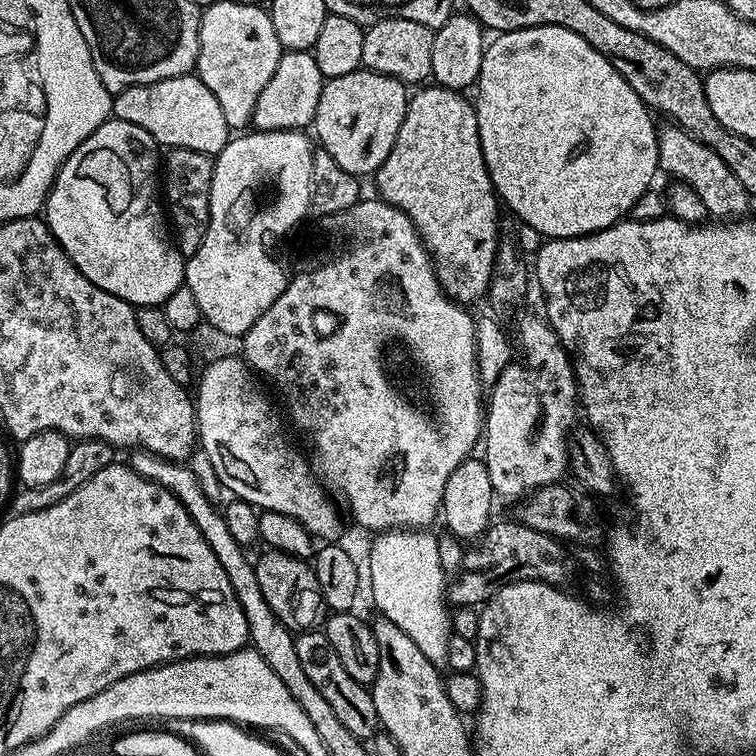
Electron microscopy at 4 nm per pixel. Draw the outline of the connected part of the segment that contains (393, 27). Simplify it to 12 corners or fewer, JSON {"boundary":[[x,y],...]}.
{"boundary":[[397,16],[364,28],[362,65],[405,86],[432,75],[435,31]]}

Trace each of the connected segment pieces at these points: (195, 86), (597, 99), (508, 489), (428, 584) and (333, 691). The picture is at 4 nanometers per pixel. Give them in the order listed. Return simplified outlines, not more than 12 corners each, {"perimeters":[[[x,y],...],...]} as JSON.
{"perimeters":[[[195,74],[115,93],[112,116],[209,158],[230,129]],[[586,38],[484,49],[474,107],[501,205],[541,237],[619,224],[658,124]],[[543,315],[516,324],[482,459],[523,501],[568,472],[576,370]],[[379,533],[367,549],[381,617],[447,641],[437,537]],[[320,630],[296,636],[302,670],[350,734],[375,736],[372,693]]]}

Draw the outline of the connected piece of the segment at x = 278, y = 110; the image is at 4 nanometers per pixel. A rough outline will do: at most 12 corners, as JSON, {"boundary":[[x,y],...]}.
{"boundary":[[285,51],[254,105],[261,132],[315,121],[326,77],[311,51]]}

